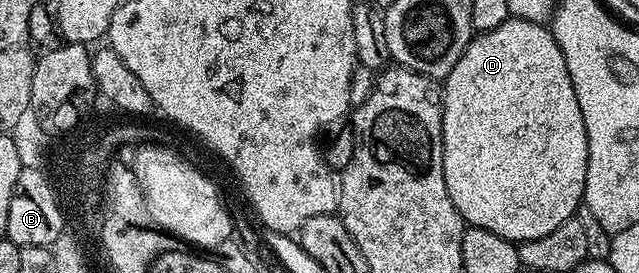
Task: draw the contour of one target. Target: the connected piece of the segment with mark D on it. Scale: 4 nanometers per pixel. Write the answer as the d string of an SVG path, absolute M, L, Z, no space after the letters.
M511 17L496 25L496 29L475 34L464 49L460 61L452 65L452 73L446 75L441 92L444 185L448 185L448 197L452 197L452 205L456 205L469 226L488 229L488 233L496 233L496 237L504 237L517 245L524 241L536 241L536 237L545 237L552 233L552 229L560 229L564 221L575 218L577 211L574 210L583 206L586 194L588 133L584 129L584 113L580 113L580 101L576 101L576 89L572 85L564 53L560 53L560 45L556 45L554 32L549 26Z

